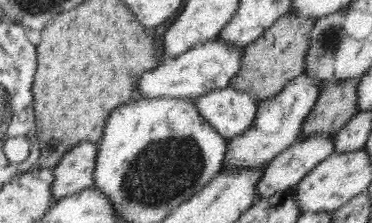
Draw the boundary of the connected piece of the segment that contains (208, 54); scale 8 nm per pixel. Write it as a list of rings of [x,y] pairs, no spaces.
[[[211,38],[205,44],[179,54],[177,58],[162,60],[150,71],[141,74],[136,82],[136,99],[147,98],[189,98],[195,100],[209,91],[228,86],[229,81],[240,69],[243,49],[225,45],[220,38]]]

